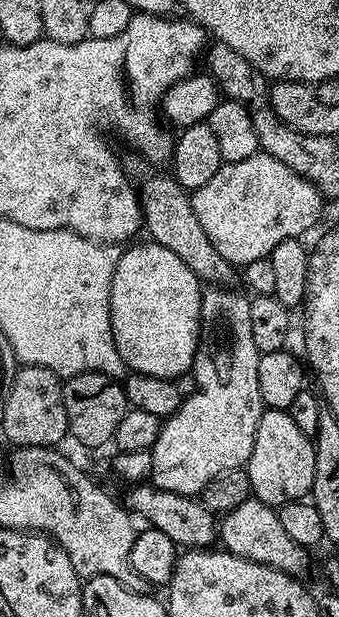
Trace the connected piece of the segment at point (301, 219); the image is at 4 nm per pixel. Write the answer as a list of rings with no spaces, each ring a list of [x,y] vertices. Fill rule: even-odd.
[[[261,153],[244,161],[223,163],[216,177],[212,177],[212,181],[200,185],[200,189],[196,189],[190,195],[190,204],[196,213],[196,221],[200,221],[204,233],[208,233],[208,241],[216,245],[220,257],[235,265],[245,265],[257,259],[267,258],[274,252],[276,245],[299,238],[306,229],[317,222],[323,202],[322,192],[317,191],[311,183],[292,173],[292,169],[276,161],[276,157]]]

